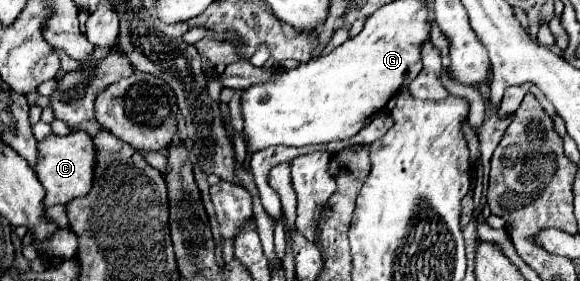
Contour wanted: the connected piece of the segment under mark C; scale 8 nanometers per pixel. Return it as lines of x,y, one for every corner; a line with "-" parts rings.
71,132
69,136
51,134
43,142
39,142
39,164
35,166
37,178
45,188
45,206
69,204
75,198
87,196
93,184
97,146
87,132

